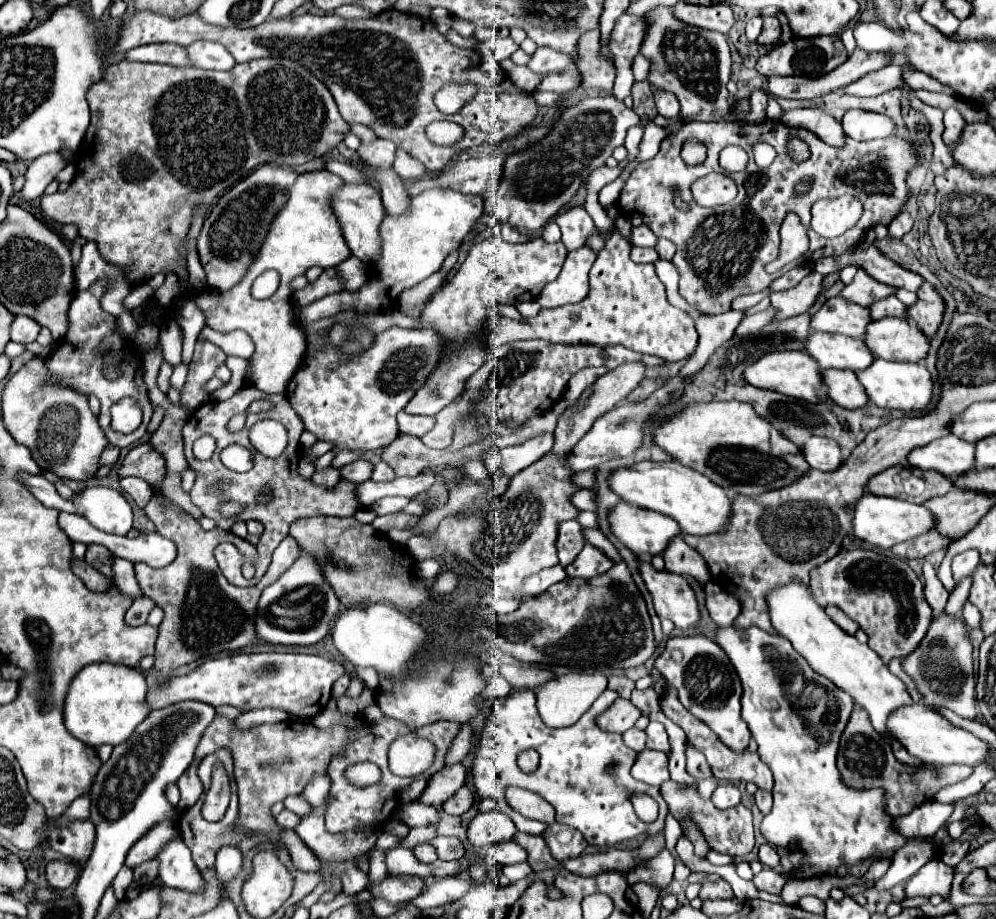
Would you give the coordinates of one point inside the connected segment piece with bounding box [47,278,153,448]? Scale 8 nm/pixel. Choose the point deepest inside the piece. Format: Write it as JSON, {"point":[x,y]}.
{"point":[92,334]}

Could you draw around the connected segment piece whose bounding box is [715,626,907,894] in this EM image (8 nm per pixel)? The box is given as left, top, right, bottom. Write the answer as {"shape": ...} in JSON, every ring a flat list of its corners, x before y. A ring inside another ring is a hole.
{"shape":[[729,626,717,628,715,642,725,650,739,674,743,686,741,718,747,722,751,736,759,744,761,760,771,768,775,778,773,808,767,816,763,816,759,830,771,844,783,848,793,838,799,838,797,844,807,854,799,869,779,874,765,868,765,872,753,878,753,884,759,890,779,894,789,880,810,878,813,874,821,876,841,864,859,864,867,858,887,856,901,848,907,840,891,832,891,816,883,812,883,792,847,788,835,766,839,738,849,720,853,700,833,682,815,674,781,636,767,634,761,628,737,630],[785,664,797,664,797,668,805,672,805,680,813,680,813,684,821,684,821,688,835,694,835,704,831,708,829,702,827,716,823,714,821,722,815,718,811,724,799,712,793,712,793,704,789,704,789,698,785,696,785,678,781,676,781,668]]}

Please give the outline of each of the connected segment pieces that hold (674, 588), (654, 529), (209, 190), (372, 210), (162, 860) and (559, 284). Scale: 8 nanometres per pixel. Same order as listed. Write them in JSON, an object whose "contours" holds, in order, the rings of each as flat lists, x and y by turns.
{"contours":[[[639,560,641,578,653,598,659,618,669,618,677,628,695,626,699,620,699,606,695,594,683,576,659,572,647,560]],[[619,502,615,508,609,510,609,528,621,544,625,544,629,550,633,550,639,556,661,554,665,546,669,544,669,540,681,532,677,522,671,520,669,516,663,516,663,514,657,514,653,510,645,510,639,506,631,506,625,502]],[[263,58,263,60,251,60,245,64,235,64,229,72,217,72,217,70,199,70,199,68,177,68,167,64,129,62,123,60,118,64,110,65,105,70,103,80,99,80,89,88,87,102,91,108,91,124,87,128,83,146,77,150,75,158,75,178,71,180,69,188,63,194,51,194,41,196,41,212,59,224,75,224,79,234,85,240,93,240,99,244,101,256,115,264,115,266,127,266,129,278,137,284,149,280,157,272,175,272,179,268,179,250,183,246,187,228,191,226,191,212,195,204,213,204,215,198,219,198,225,190,229,190,233,184,249,176,253,168,265,162,285,162,285,164,303,164,315,158,325,156,331,148,335,148,343,136,349,132,347,122,341,118,337,104,331,96,331,92,317,80,307,68,301,64,289,60,289,58]],[[345,182,331,198,333,214,337,216,337,222,341,226,343,238,351,250,353,256,357,256,361,262,377,262,381,254,381,240,379,240,379,224,385,218,385,208,381,204,379,192,371,184,349,184]],[[181,836,171,838,165,848,155,856,159,862,159,880,165,886,181,888,189,892,199,892,203,888,203,878,191,860,191,852,181,840]],[[578,248,567,254,561,274,555,282,547,284,539,296,541,308,557,308,577,300,583,300,589,292,589,270,597,254,589,248]]]}

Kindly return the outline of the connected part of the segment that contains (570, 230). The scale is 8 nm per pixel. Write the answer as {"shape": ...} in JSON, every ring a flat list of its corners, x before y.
{"shape":[[573,206,553,218,561,230,561,240,568,251,576,247,576,243,585,240,591,234,599,234,591,216,583,206]]}

